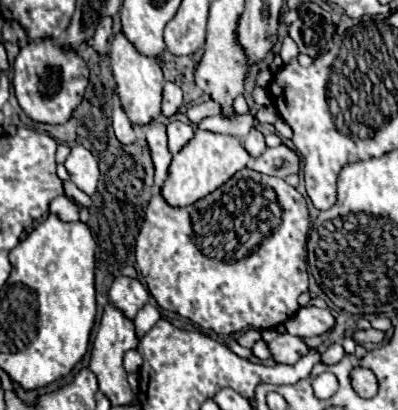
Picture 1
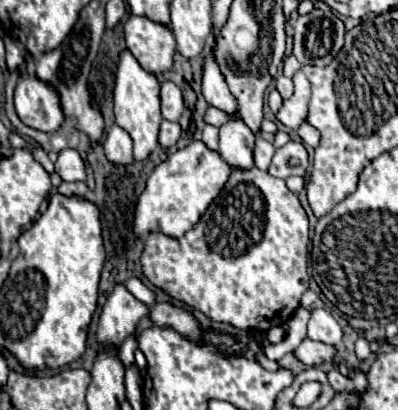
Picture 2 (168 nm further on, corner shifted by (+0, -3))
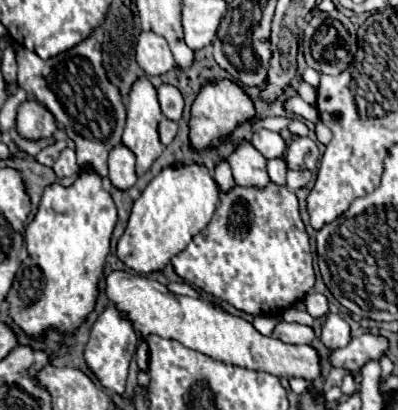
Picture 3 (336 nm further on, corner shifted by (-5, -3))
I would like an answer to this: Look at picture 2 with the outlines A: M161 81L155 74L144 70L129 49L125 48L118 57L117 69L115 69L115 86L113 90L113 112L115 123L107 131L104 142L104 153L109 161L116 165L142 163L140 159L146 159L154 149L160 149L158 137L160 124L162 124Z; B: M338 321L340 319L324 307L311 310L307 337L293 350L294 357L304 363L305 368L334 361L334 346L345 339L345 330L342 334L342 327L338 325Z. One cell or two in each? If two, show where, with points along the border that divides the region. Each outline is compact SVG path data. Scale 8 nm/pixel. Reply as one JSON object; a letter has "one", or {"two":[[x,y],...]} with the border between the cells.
{"A":{"two":[[115,121],[128,133],[132,141],[132,155],[135,162]]},"B":{"two":[[307,336],[313,340],[333,346]]}}

